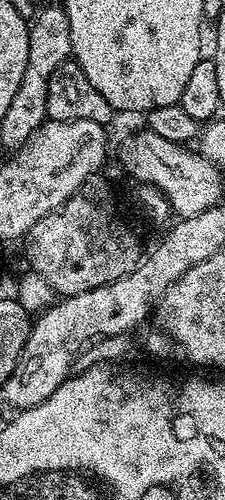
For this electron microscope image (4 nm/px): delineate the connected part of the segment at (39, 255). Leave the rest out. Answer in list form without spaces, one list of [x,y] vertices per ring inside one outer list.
[[[101,176],[84,182],[58,210],[43,216],[25,235],[23,245],[29,257],[28,269],[43,276],[61,296],[91,292],[91,288],[111,284],[127,276],[143,257],[136,232],[121,219],[117,198]]]

